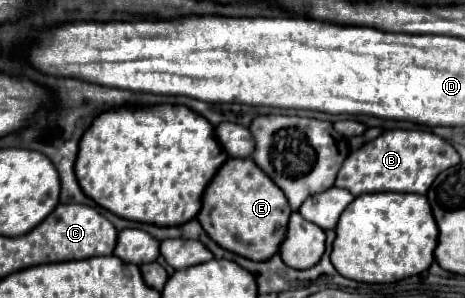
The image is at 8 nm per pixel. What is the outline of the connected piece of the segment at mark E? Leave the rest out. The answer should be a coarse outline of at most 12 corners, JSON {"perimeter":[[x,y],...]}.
{"perimeter":[[230,157],[196,217],[224,249],[278,253],[290,213],[250,157]]}

